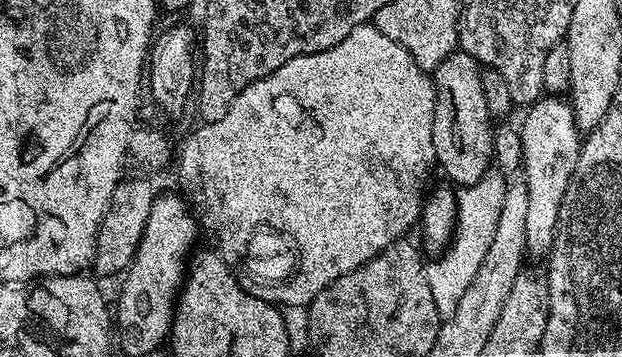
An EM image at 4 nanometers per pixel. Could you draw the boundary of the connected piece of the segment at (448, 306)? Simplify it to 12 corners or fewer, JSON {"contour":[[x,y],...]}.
{"contour":[[492,168],[458,191],[454,234],[425,266],[440,319],[454,316],[501,216]]}

